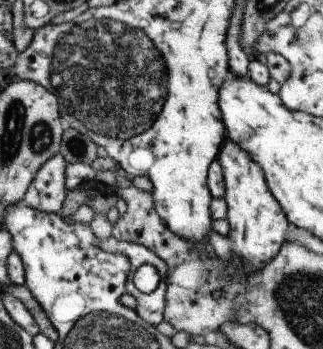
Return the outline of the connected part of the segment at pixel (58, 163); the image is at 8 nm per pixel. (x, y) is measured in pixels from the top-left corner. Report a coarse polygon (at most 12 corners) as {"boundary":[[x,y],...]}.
{"boundary":[[59,152],[33,175],[21,203],[59,215],[65,195]]}

